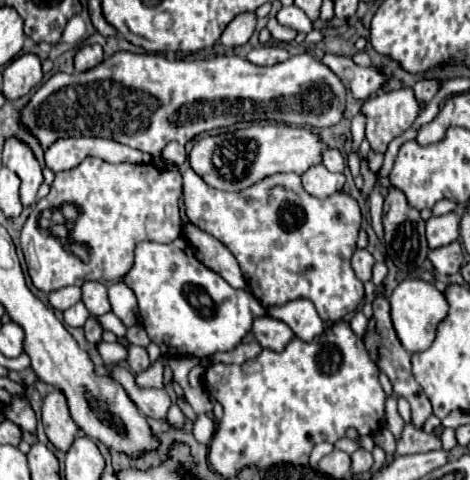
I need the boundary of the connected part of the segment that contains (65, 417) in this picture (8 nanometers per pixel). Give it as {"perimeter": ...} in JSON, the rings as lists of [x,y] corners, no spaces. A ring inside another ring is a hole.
{"perimeter":[[[53,389],[43,399],[43,427],[49,437],[49,441],[61,449],[67,451],[79,431],[73,417],[69,417],[69,407],[65,401],[65,395],[59,389]]]}

